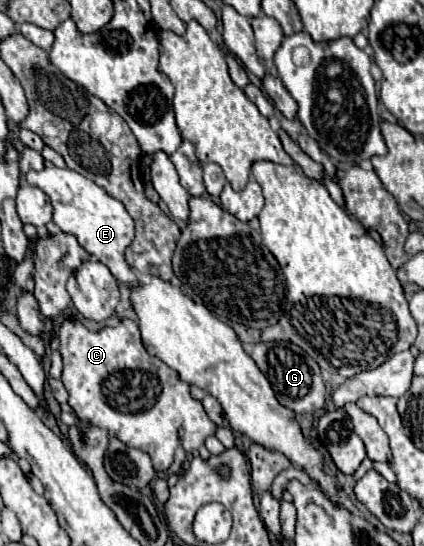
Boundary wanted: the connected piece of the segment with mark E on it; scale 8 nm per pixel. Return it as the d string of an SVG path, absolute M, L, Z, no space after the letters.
M46 167L42 171L28 171L26 173L28 185L40 187L52 201L54 207L54 225L60 227L64 233L70 233L78 239L78 243L98 261L108 265L110 273L118 283L124 283L126 287L134 289L140 285L140 279L134 275L132 267L126 261L126 249L130 247L134 239L134 221L130 219L128 211L124 209L118 199L110 197L102 187L98 187L94 181L78 175L70 169L58 169L58 167Z

